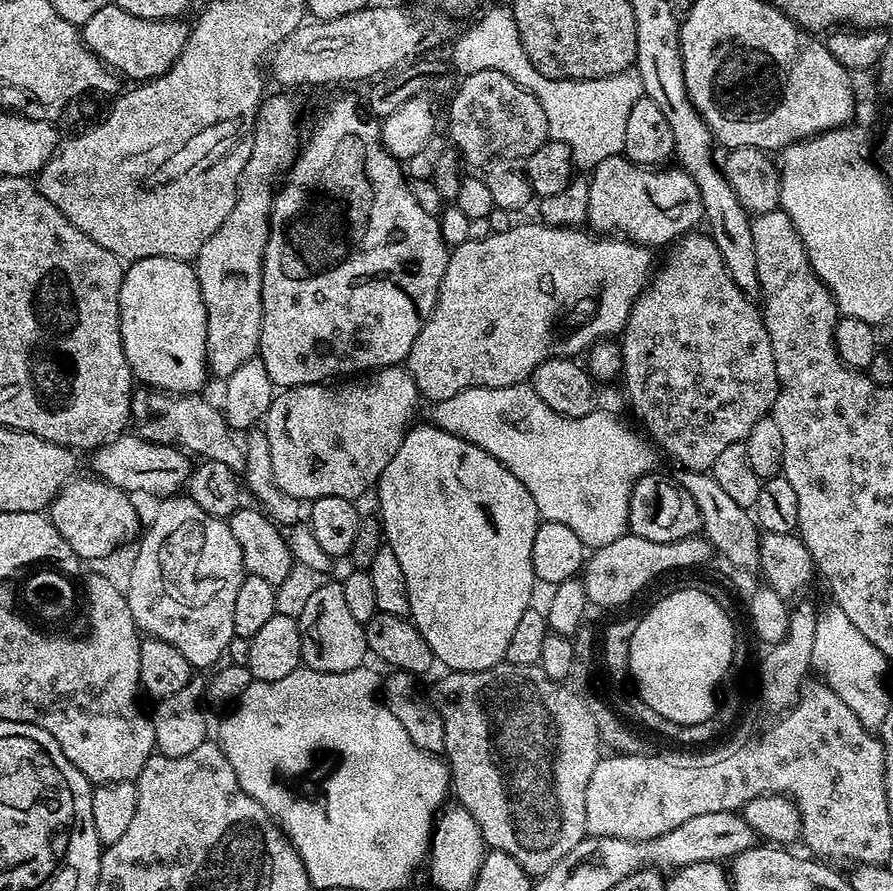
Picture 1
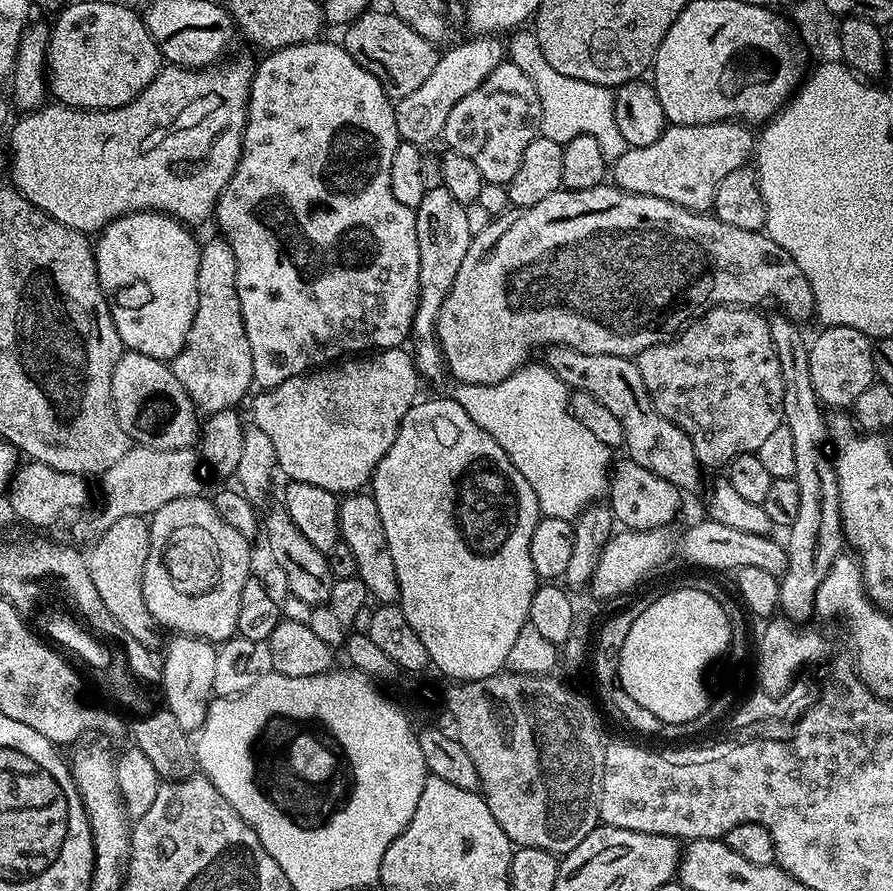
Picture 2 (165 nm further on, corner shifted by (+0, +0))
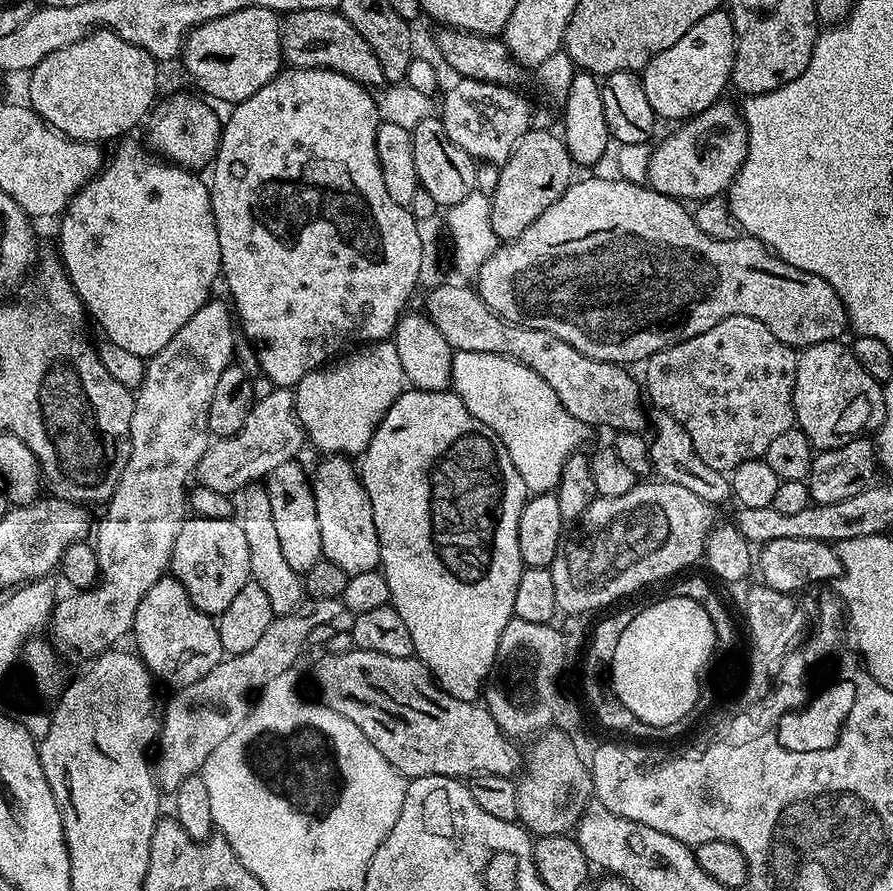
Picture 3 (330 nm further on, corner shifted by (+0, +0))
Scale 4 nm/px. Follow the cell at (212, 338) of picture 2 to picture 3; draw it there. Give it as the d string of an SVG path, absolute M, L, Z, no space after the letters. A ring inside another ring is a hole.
M216 298L208 299L198 314L194 314L194 318L190 318L190 322L186 322L186 326L182 326L182 330L178 330L178 334L174 334L174 338L170 338L170 342L158 350L158 354L147 357L144 380L134 392L136 409L130 418L130 458L122 470L122 478L118 478L118 486L106 501L100 525L94 528L100 578L91 588L72 594L76 596L57 599L50 617L50 636L57 649L65 648L68 652L77 652L87 658L95 658L111 649L115 640L131 633L138 602L146 598L146 590L150 590L150 586L154 586L154 582L158 582L169 571L174 538L178 538L178 530L186 519L188 479L193 479L199 460L206 454L210 443L210 398L214 398L222 370L234 363L235 356L232 355L236 352L238 332L234 327L233 309L225 304Z

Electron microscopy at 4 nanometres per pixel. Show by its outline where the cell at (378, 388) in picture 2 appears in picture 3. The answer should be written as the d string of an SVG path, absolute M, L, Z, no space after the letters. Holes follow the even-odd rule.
M391 339L368 342L306 373L294 386L296 414L304 428L307 443L313 444L320 454L339 454L356 458L367 450L370 438L382 422L386 410L394 406L396 399L405 390L402 361L398 358L398 350L392 345Z

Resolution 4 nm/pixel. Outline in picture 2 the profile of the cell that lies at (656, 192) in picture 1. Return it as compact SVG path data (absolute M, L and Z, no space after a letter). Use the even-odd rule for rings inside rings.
M719 120L694 126L673 124L665 127L658 142L650 142L650 146L627 148L611 165L610 176L615 187L623 192L646 194L674 202L691 212L707 213L722 178L745 167L753 156L754 132L743 122Z

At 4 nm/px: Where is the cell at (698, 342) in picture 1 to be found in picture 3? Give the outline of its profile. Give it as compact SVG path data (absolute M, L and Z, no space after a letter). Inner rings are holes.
M731 316L718 322L718 326L710 326L706 334L698 334L648 357L643 365L642 384L647 399L657 400L660 403L657 405L669 412L683 426L686 434L690 434L690 442L694 442L698 458L702 458L706 466L730 474L742 462L763 458L774 438L794 427L796 415L792 395L797 355L797 349L774 338L762 322L745 316Z

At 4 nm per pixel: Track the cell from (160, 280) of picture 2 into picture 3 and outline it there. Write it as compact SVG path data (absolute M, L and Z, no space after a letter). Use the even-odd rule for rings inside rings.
M124 144L113 156L110 156L111 163L100 169L96 177L88 181L87 186L79 192L76 197L68 203L62 215L59 217L60 223L60 249L58 255L64 265L70 282L74 290L80 296L80 301L84 304L87 315L92 316L100 323L100 328L105 332L107 343L122 346L122 350L130 350L130 354L138 354L145 358L158 354L194 314L208 299L212 288L212 283L218 280L221 275L220 270L220 247L218 246L218 230L214 222L214 210L212 209L212 193L209 185L199 180L195 171L173 166L168 162L157 162L153 153L147 147L139 148L136 144Z

